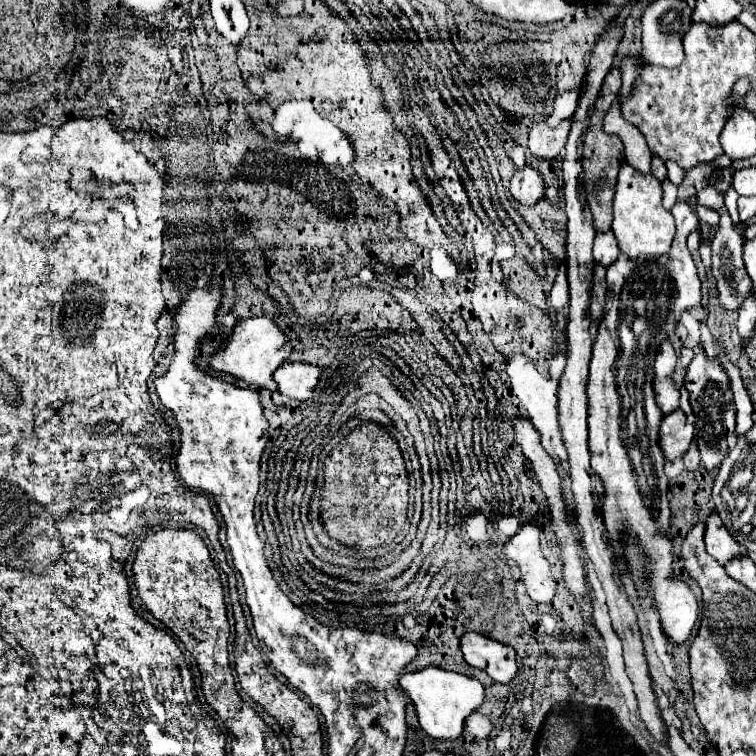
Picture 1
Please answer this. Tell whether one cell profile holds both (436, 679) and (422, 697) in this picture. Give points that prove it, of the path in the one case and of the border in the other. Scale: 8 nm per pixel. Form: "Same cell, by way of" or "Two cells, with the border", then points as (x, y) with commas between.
Same cell, by way of (431, 689)

